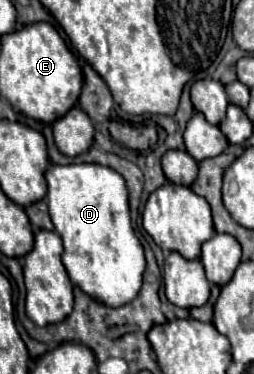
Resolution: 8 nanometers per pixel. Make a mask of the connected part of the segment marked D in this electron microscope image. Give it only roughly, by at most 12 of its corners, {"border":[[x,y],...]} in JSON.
{"border":[[100,164],[46,170],[72,284],[134,300],[146,258],[124,178]]}

